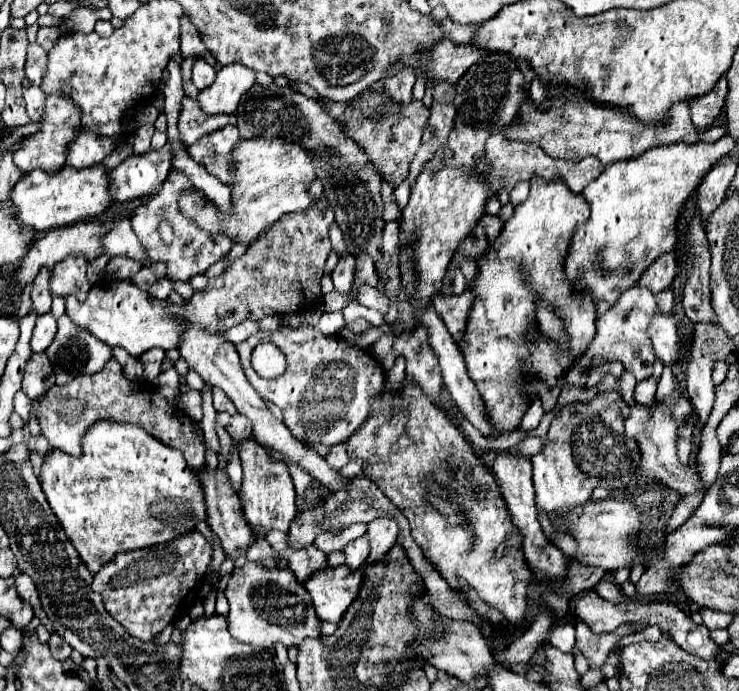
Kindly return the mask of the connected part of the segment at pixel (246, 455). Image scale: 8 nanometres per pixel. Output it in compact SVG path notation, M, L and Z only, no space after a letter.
M242 441L238 445L242 469L244 469L244 483L242 483L242 505L246 521L252 529L262 529L264 533L272 529L288 531L290 521L298 515L296 509L296 491L292 477L288 473L288 467L280 461L274 461L268 451L254 443L254 441Z

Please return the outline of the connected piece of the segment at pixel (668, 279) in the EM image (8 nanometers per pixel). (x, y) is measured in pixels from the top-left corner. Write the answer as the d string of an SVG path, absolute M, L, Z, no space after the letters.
M666 253L658 261L654 261L650 269L642 273L642 277L638 279L638 285L650 289L652 293L660 293L672 285L674 277L676 277L676 255Z

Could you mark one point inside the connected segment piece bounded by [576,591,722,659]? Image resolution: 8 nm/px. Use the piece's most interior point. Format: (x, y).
(601, 616)

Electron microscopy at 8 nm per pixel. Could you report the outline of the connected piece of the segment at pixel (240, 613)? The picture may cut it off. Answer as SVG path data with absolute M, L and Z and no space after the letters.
M248 561L242 568L234 570L234 575L230 577L224 595L230 603L230 611L226 617L228 619L228 631L242 643L274 651L276 643L282 643L288 649L288 647L298 647L308 637L312 637L312 639L322 637L322 633L320 633L322 621L318 621L310 593L304 589L304 585L300 585L296 581L296 577L290 569L278 569L278 567L276 569L264 569L260 563Z

